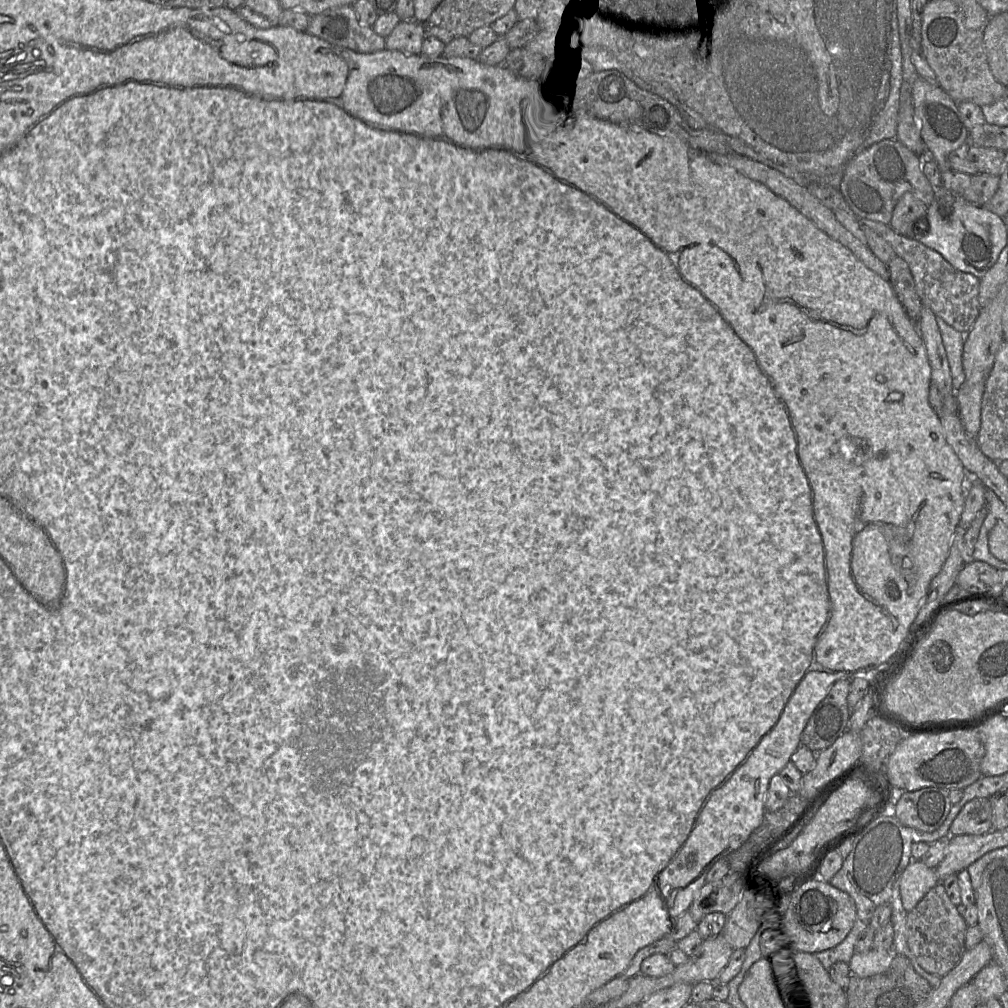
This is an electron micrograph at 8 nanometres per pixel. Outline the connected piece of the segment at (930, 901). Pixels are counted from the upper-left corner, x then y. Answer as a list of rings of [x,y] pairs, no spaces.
[[[944,885],[932,888],[907,916],[907,942],[919,965],[940,978],[946,976],[961,961],[964,953],[967,924],[958,907],[950,901]]]

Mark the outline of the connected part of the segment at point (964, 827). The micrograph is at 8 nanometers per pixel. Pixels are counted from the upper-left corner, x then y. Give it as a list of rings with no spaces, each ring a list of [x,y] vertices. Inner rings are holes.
[[[974,798],[962,808],[949,829],[950,836],[984,835],[992,829],[990,798]]]

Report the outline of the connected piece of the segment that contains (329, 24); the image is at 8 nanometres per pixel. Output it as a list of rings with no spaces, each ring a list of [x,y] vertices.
[[[352,6],[330,8],[311,15],[305,31],[358,53],[385,49],[385,38],[378,35],[371,26],[363,24]]]

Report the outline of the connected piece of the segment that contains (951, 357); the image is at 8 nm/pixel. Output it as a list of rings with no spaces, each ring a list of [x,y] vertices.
[[[936,316],[935,318],[950,367],[952,387],[957,392],[965,381],[965,372],[962,365],[964,333],[957,331],[941,317]]]

